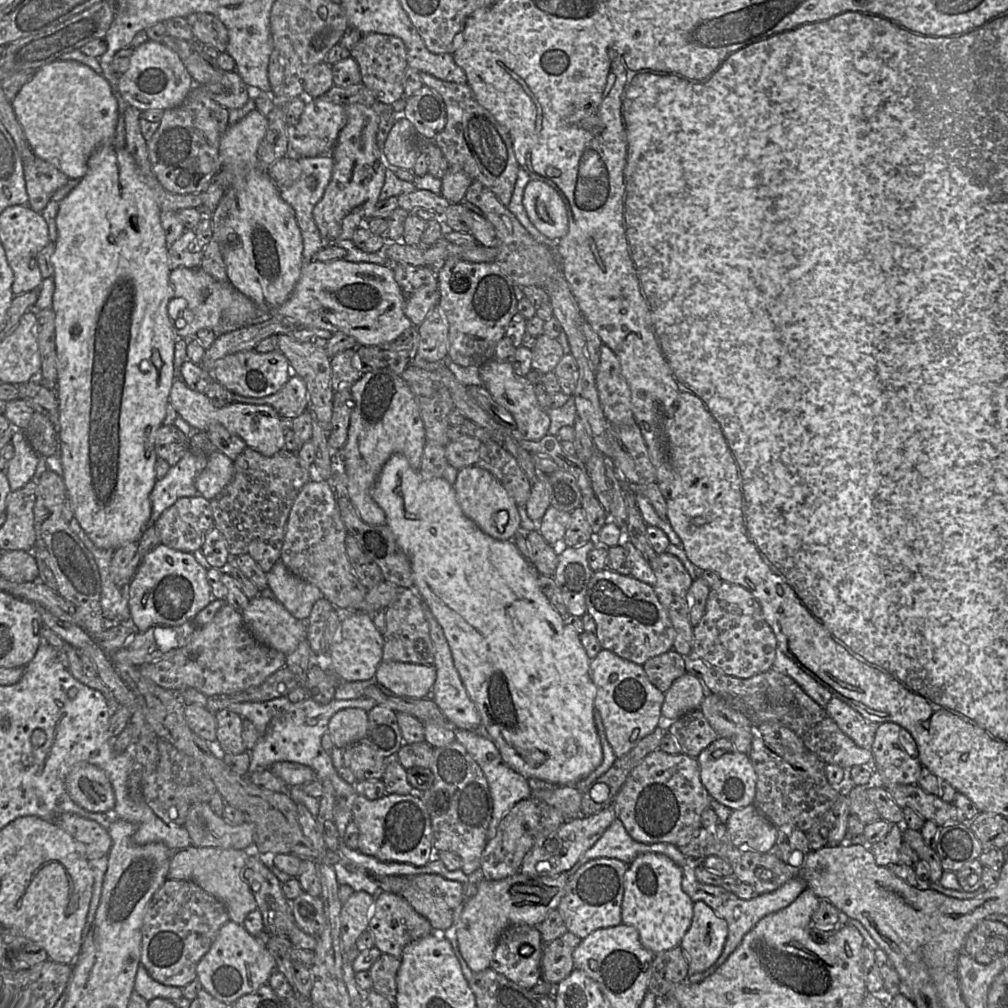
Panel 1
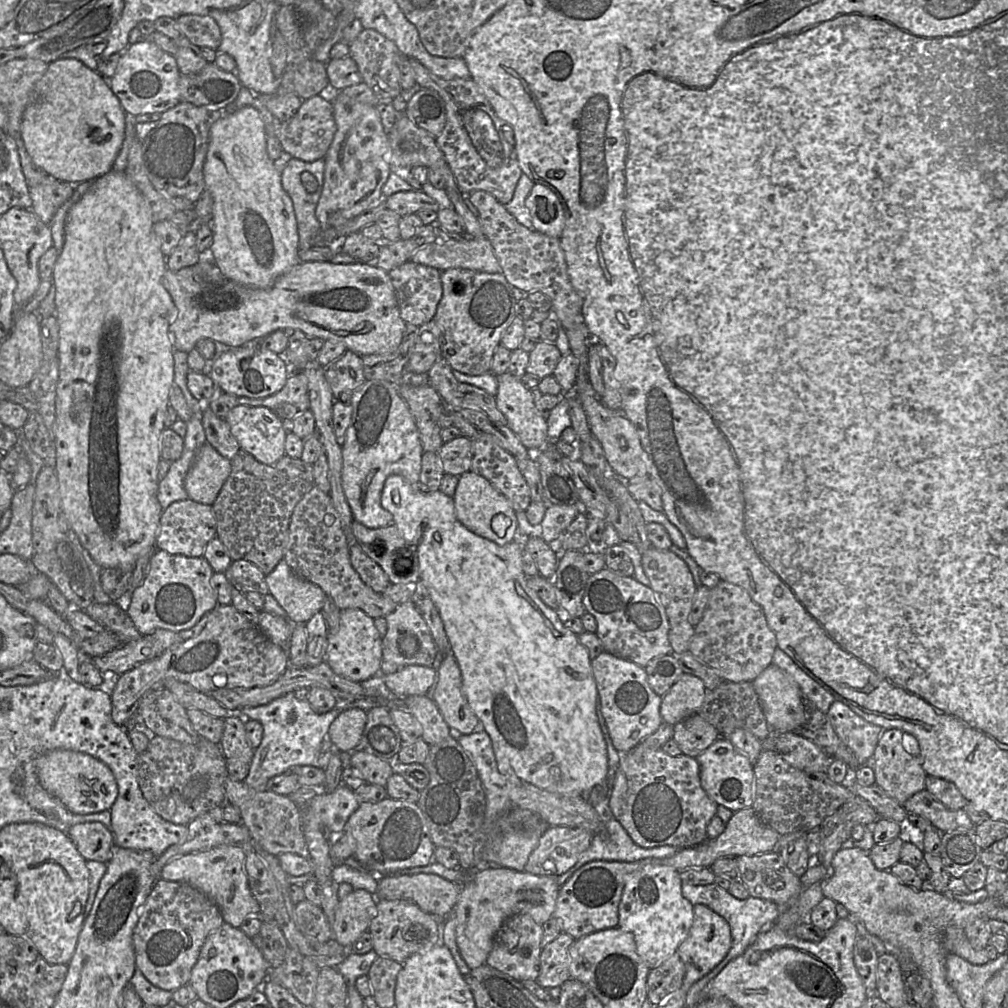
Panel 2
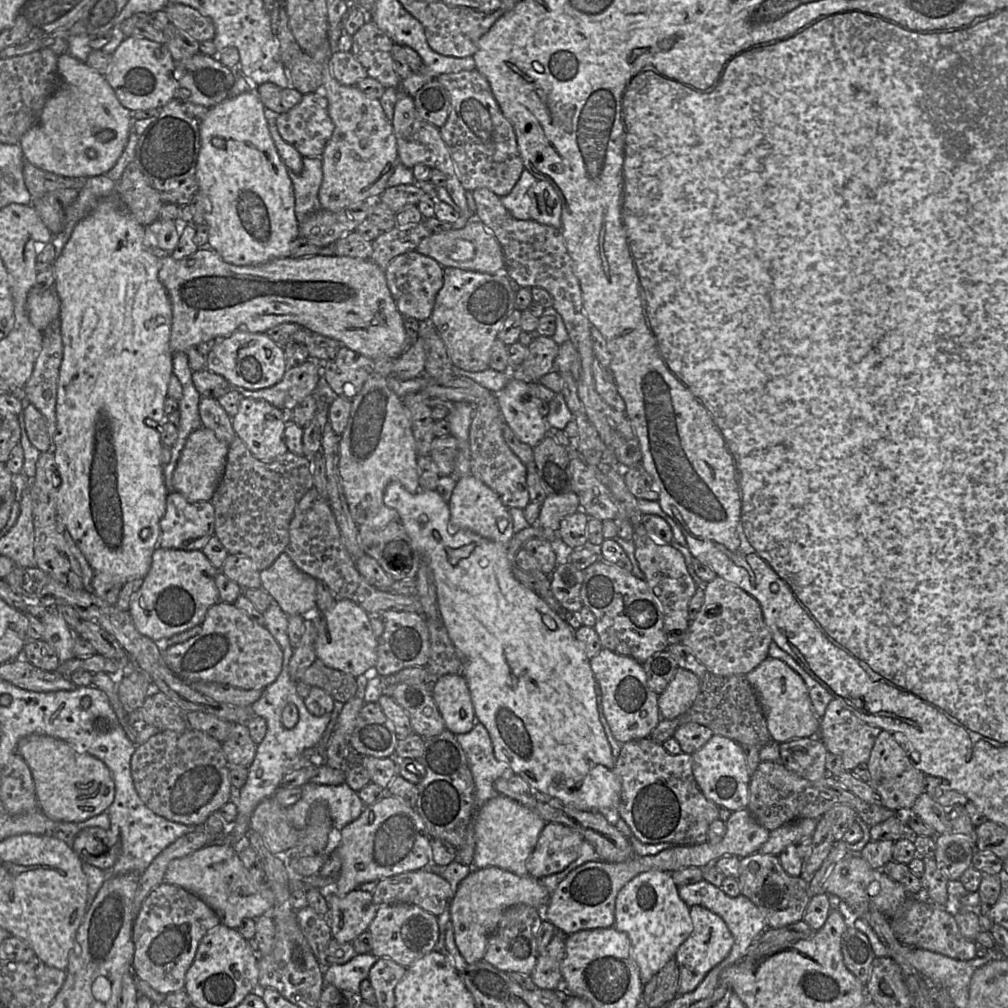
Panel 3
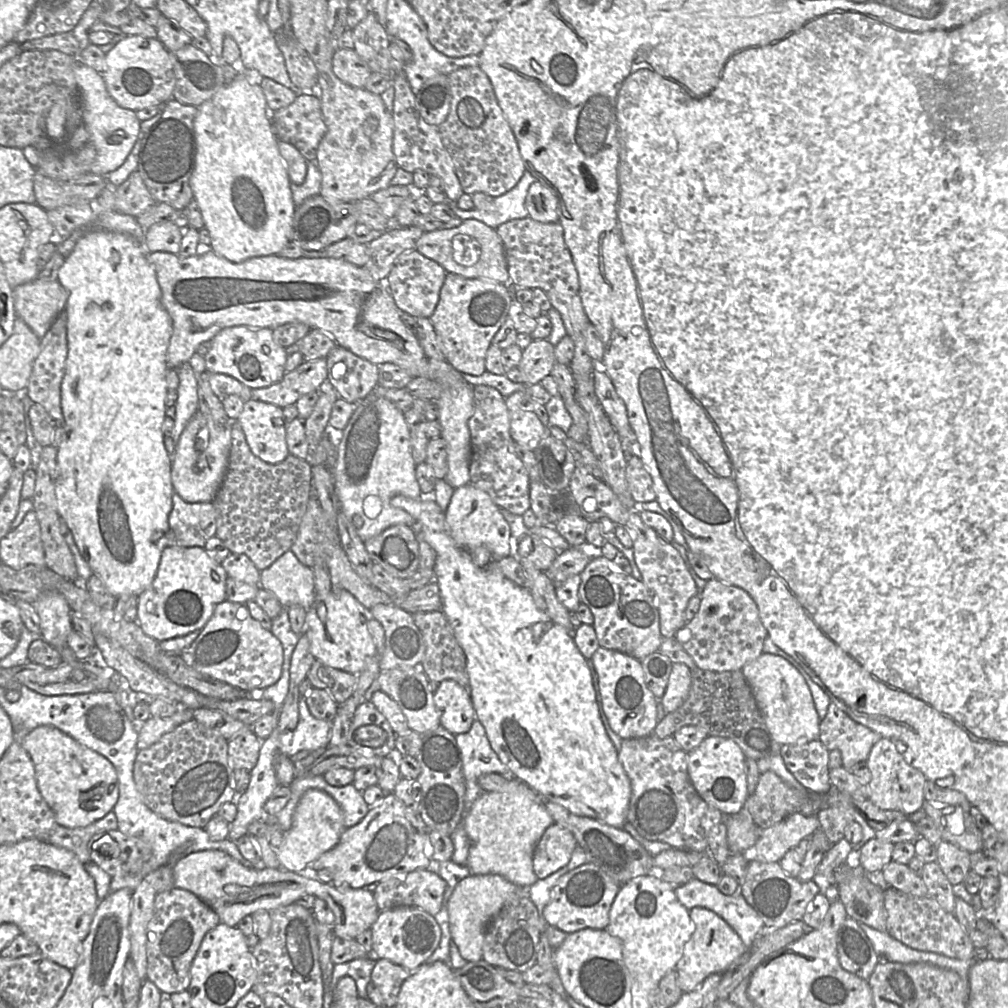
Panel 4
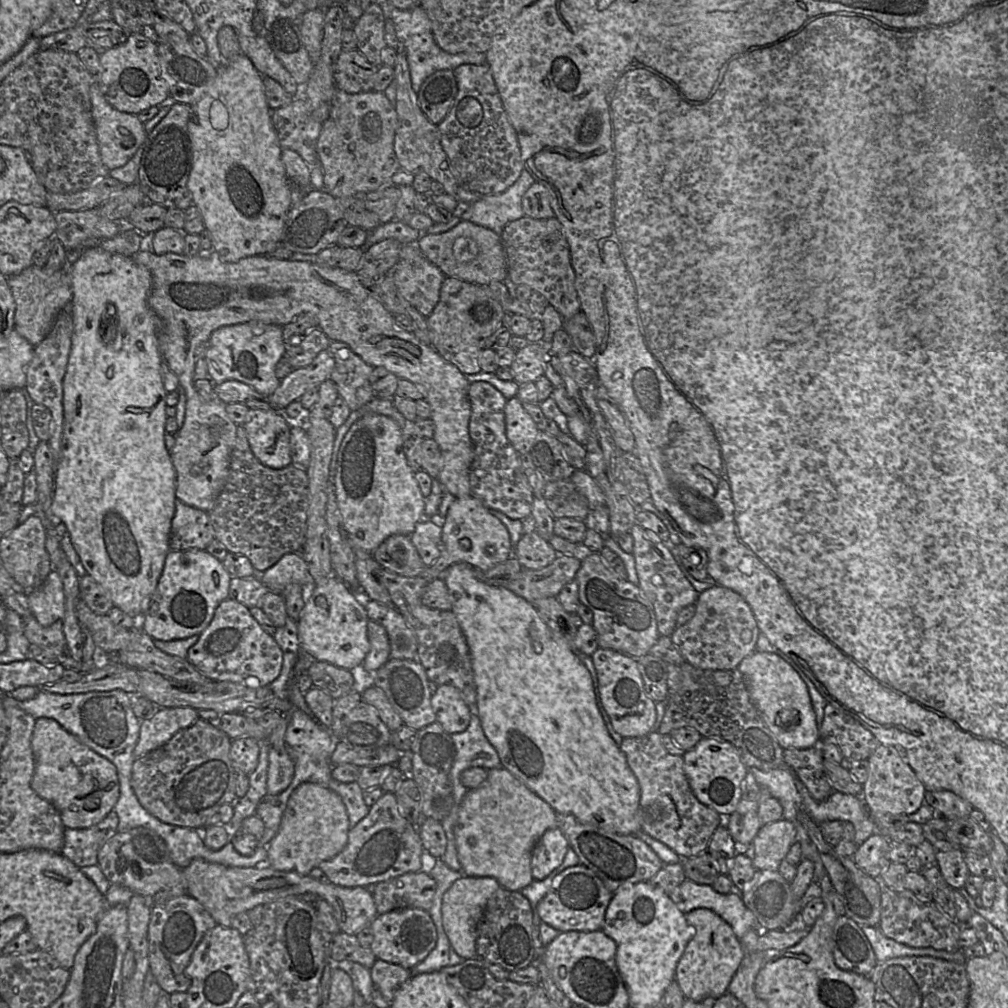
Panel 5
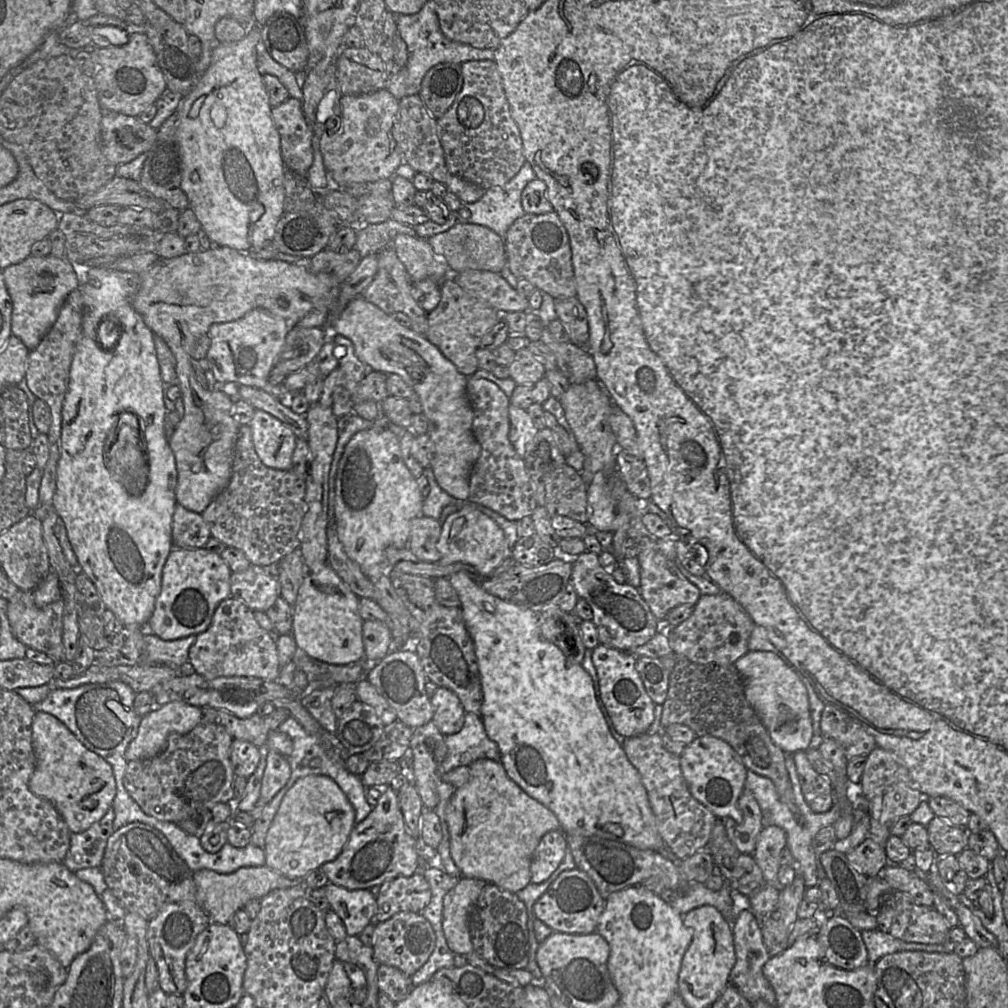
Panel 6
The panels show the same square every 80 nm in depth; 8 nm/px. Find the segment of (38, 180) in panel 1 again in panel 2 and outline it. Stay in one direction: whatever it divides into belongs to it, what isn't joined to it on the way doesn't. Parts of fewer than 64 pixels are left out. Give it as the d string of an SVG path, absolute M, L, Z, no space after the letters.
M46 176L41 184L29 188L31 210L44 224L49 225L58 208L72 196L74 186Z

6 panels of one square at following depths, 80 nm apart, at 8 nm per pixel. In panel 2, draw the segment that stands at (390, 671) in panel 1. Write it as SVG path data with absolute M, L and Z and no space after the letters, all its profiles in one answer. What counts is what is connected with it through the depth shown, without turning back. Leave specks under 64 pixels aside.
M407 665L400 670L383 675L386 686L396 697L426 695L435 683L437 669L433 666Z

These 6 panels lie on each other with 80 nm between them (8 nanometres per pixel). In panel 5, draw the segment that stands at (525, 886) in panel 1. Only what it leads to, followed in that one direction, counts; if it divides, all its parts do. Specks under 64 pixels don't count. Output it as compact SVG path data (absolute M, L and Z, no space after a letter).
M463 877L456 880L442 897L442 926L450 946L465 960L478 957L476 950L477 926L489 898L500 888L492 877Z

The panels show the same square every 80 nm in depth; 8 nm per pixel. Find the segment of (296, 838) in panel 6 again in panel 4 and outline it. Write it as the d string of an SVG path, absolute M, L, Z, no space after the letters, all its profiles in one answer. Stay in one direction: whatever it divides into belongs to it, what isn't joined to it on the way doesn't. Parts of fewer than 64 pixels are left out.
M318 789L307 790L300 798L292 816L292 824L284 833L284 839L277 850L274 850L280 867L290 872L299 872L319 858L323 853L334 848L345 830L343 812L338 803L326 792Z

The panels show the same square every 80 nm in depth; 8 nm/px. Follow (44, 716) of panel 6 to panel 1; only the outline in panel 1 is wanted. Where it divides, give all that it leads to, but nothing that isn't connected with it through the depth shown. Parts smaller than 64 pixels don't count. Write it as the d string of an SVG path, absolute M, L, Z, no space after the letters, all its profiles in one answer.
M89 762L74 764L65 778L71 800L90 812L108 812L115 806L115 795L104 770Z

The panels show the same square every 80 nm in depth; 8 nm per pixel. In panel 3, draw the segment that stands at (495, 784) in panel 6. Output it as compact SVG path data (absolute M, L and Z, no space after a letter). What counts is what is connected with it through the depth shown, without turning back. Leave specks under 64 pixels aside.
M504 796L489 799L475 814L475 852L474 869L497 867L515 875L530 876L527 861L532 854L539 835L546 822L533 810Z

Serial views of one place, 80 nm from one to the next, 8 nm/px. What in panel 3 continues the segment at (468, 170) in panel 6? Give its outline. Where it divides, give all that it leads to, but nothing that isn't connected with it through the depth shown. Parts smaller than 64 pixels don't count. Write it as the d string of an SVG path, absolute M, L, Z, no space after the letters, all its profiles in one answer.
M476 69L436 78L447 90L450 110L440 136L466 191L486 188L500 198L508 195L524 170L515 131L495 100L487 79Z

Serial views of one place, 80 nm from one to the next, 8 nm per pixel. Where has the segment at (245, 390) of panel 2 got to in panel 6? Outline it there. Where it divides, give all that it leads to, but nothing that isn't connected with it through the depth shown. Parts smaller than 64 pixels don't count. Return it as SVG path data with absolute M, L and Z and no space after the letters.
M263 308L252 309L234 321L212 324L207 333L211 344L206 358L216 381L219 384L253 386L278 400L284 400L287 392L283 386L271 384L268 377L283 349L285 337L292 324L295 323L290 323Z

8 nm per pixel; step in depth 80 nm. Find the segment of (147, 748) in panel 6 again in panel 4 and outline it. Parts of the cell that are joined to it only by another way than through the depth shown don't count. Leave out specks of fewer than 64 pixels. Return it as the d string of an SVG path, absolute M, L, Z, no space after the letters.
M178 707L176 713L170 717L149 717L143 724L137 736L137 749L142 750L150 747L166 733L171 732L180 724L191 718L191 712L185 707Z

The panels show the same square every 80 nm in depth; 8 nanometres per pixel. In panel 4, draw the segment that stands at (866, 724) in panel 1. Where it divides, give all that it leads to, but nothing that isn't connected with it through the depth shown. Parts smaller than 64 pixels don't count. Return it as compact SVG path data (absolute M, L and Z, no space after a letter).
M830 702L827 714L820 720L818 739L827 750L838 749L841 752L842 766L847 770L867 761L879 738L876 732L854 721L833 702Z

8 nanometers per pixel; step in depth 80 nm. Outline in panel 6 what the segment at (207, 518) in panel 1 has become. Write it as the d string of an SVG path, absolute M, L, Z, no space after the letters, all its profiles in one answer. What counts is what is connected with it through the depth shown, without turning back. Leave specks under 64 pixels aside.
M177 503L172 521L174 548L203 548L210 538L210 530L202 515L187 510Z

